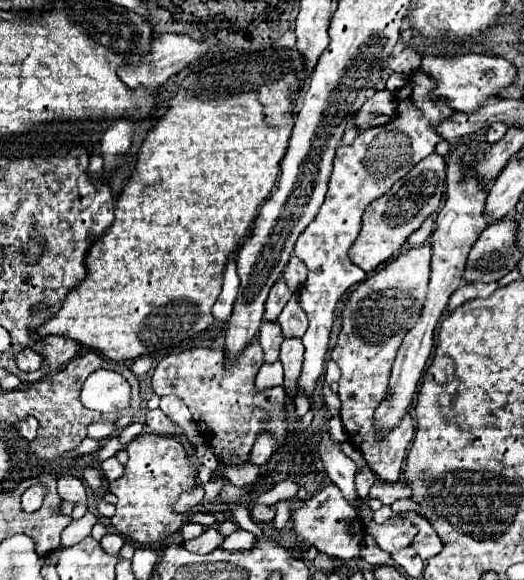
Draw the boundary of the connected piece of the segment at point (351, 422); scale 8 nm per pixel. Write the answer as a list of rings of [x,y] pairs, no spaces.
[[[422,244],[406,250],[382,270],[372,274],[368,280],[360,282],[350,294],[348,304],[342,312],[342,330],[332,350],[332,360],[342,370],[338,396],[342,402],[340,418],[346,428],[348,440],[356,448],[360,448],[370,470],[384,482],[396,482],[400,478],[406,448],[414,438],[414,420],[410,412],[406,412],[396,428],[392,428],[386,438],[380,438],[380,432],[374,424],[374,412],[386,398],[390,372],[398,348],[406,332],[418,322],[422,314],[430,280],[430,260],[432,248],[428,244]]]

